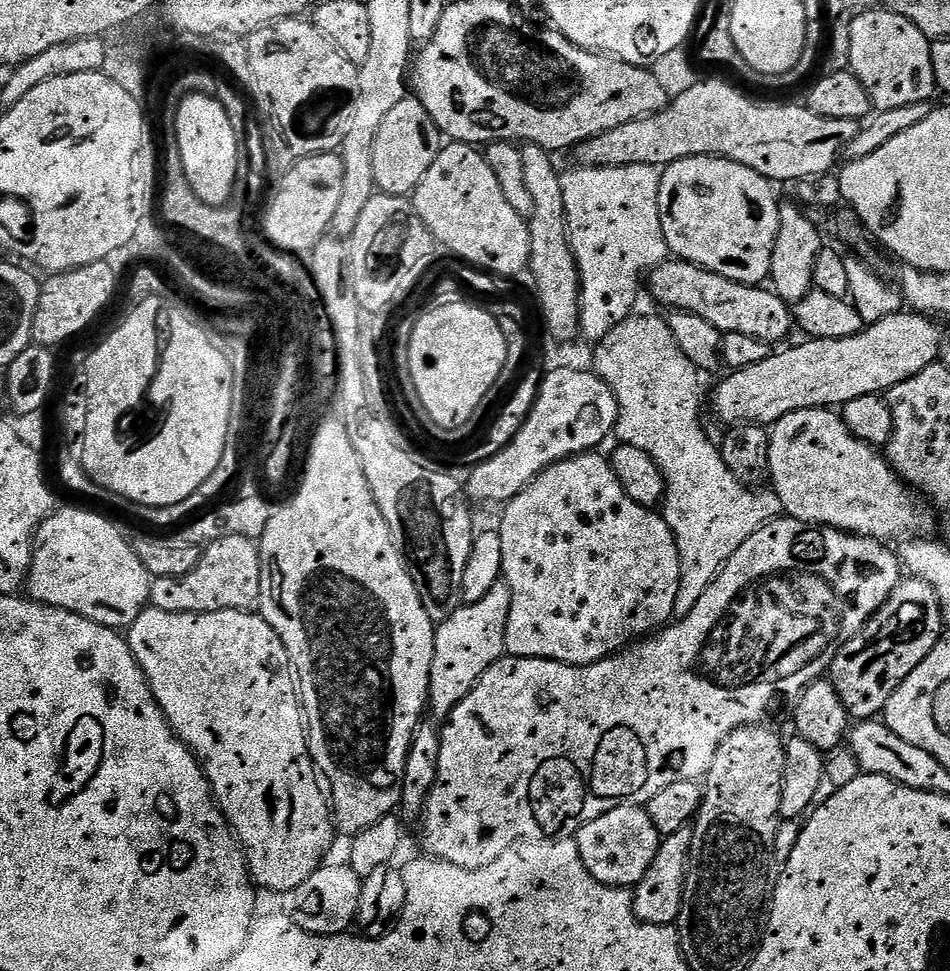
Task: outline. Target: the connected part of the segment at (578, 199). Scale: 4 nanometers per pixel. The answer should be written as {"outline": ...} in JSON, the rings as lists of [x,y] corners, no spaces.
{"outline":[[[639,164],[638,166],[622,166],[621,168],[585,168],[583,166],[573,167],[573,172],[565,171],[560,177],[562,182],[562,202],[566,206],[566,222],[568,223],[568,241],[572,247],[572,253],[576,259],[576,265],[580,271],[580,331],[581,337],[599,342],[614,330],[628,316],[633,315],[636,304],[636,295],[642,292],[642,281],[647,277],[652,269],[657,268],[669,259],[670,253],[668,243],[662,234],[662,222],[660,221],[660,203],[658,194],[660,193],[660,178],[662,175],[659,167],[650,164]]]}

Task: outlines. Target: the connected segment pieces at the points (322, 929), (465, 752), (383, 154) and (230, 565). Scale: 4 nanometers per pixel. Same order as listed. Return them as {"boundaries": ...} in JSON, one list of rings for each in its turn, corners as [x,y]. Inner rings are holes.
{"boundaries":[[[[325,863],[314,874],[310,874],[310,878],[302,882],[302,886],[298,886],[295,892],[291,893],[292,921],[302,926],[302,930],[312,932],[315,936],[339,936],[347,933],[353,927],[360,905],[361,883],[362,878],[352,869],[351,863]]],[[[777,518],[771,520],[766,526],[759,528],[754,534],[750,534],[750,538],[746,538],[746,542],[742,542],[742,546],[738,546],[738,550],[734,550],[734,554],[726,562],[724,569],[714,578],[714,582],[708,587],[706,594],[702,594],[702,598],[698,598],[698,606],[694,606],[694,610],[690,610],[688,616],[669,623],[659,634],[652,634],[647,638],[641,639],[639,642],[633,642],[621,648],[619,652],[604,657],[604,659],[596,664],[563,664],[561,660],[545,660],[542,656],[510,656],[507,654],[501,656],[498,662],[494,662],[489,666],[486,674],[482,674],[480,681],[474,686],[474,690],[470,694],[466,694],[466,698],[462,698],[462,702],[454,709],[452,715],[447,717],[445,724],[448,725],[443,725],[440,733],[440,753],[438,754],[438,778],[430,790],[428,801],[422,813],[424,829],[420,832],[420,840],[424,843],[425,850],[428,851],[425,853],[431,854],[435,859],[445,860],[448,864],[457,864],[463,868],[481,868],[490,862],[494,862],[494,858],[498,858],[510,845],[519,840],[540,837],[560,838],[565,834],[574,834],[583,824],[590,822],[594,818],[598,818],[603,812],[608,811],[610,802],[628,802],[633,798],[640,798],[636,796],[647,798],[658,794],[658,790],[662,790],[679,780],[696,780],[697,778],[703,777],[710,770],[710,766],[714,762],[714,754],[718,754],[718,746],[731,732],[738,730],[744,724],[759,724],[767,721],[769,719],[767,716],[776,716],[779,712],[786,711],[787,708],[789,711],[795,705],[796,701],[799,700],[805,688],[813,680],[821,679],[831,669],[834,658],[836,657],[836,651],[846,642],[850,642],[850,638],[854,638],[860,633],[864,628],[864,623],[883,606],[886,598],[890,598],[894,586],[898,586],[902,579],[902,565],[899,555],[893,549],[891,552],[888,547],[889,545],[885,541],[876,540],[872,536],[857,536],[854,532],[842,532],[838,528],[828,528],[825,526],[806,527],[800,520]],[[536,804],[548,804],[548,816],[540,816],[539,810],[536,809]]],[[[406,98],[390,110],[386,122],[374,138],[374,178],[377,189],[390,196],[408,196],[421,187],[426,170],[434,166],[442,147],[440,127],[430,118],[426,106],[415,98]]],[[[226,537],[203,549],[198,566],[178,578],[155,577],[148,590],[151,607],[167,612],[243,612],[259,605],[265,579],[256,540]]]]}

